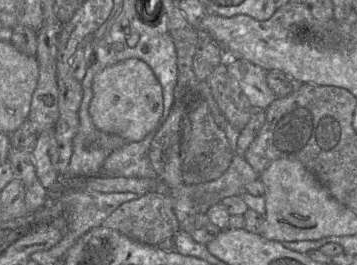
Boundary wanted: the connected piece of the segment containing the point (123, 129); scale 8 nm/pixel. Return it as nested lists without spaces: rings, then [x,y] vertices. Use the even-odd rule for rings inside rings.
[[[130,58],[104,68],[94,76],[92,91],[89,113],[94,126],[102,132],[118,135],[127,142],[137,142],[155,129],[161,120],[162,87],[143,60]]]

